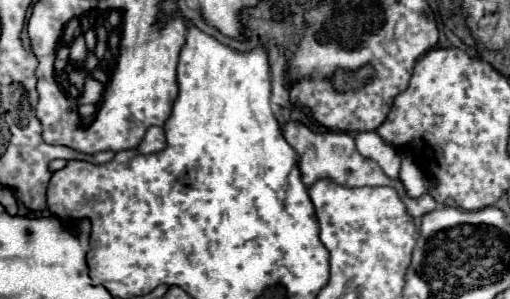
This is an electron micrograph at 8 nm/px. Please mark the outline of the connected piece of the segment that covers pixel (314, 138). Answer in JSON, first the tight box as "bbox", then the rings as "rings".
{"bbox":[282,122,436,218],"rings":[[[286,122],[282,132],[284,132],[284,138],[288,140],[288,144],[300,156],[298,168],[300,168],[304,186],[312,186],[318,178],[330,178],[342,186],[392,186],[398,190],[398,194],[400,194],[402,202],[406,204],[406,210],[412,218],[420,218],[420,216],[436,210],[436,200],[432,196],[428,196],[428,194],[424,194],[420,198],[408,196],[406,188],[400,180],[388,178],[374,160],[358,154],[356,146],[354,146],[354,138],[350,134],[346,134],[346,132],[312,132],[302,122]]]}

